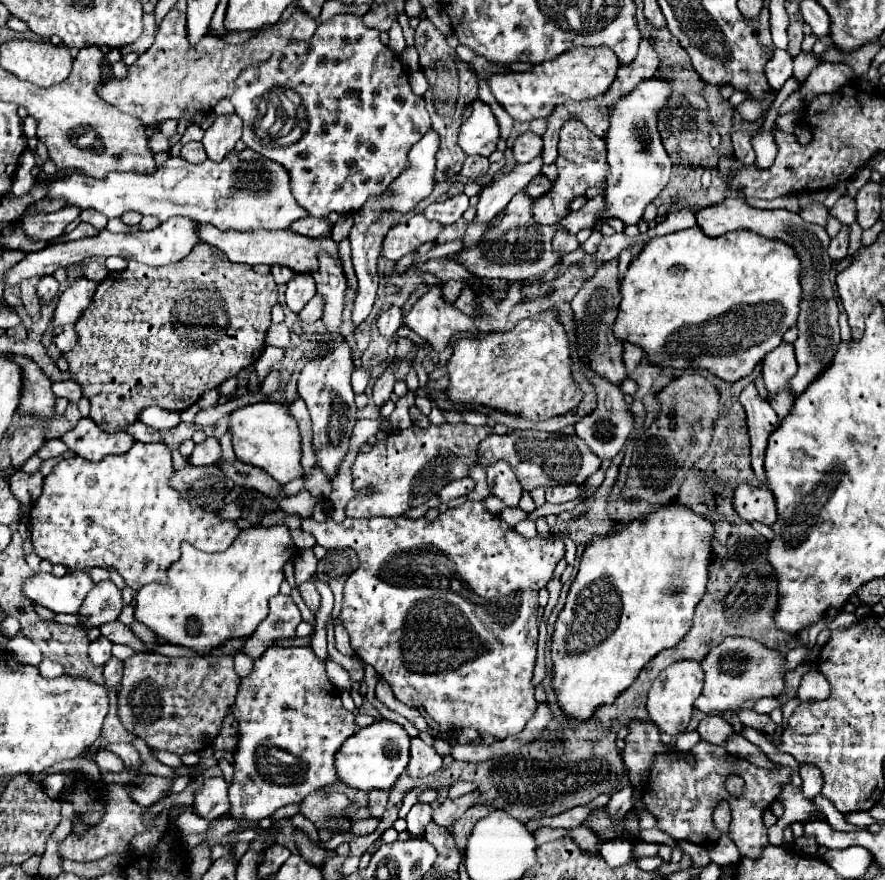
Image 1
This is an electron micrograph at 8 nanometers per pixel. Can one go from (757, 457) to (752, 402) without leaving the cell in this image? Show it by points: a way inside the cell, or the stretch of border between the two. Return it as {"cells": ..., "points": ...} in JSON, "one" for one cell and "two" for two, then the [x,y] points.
{"cells":"one","points":[[759,429]]}

